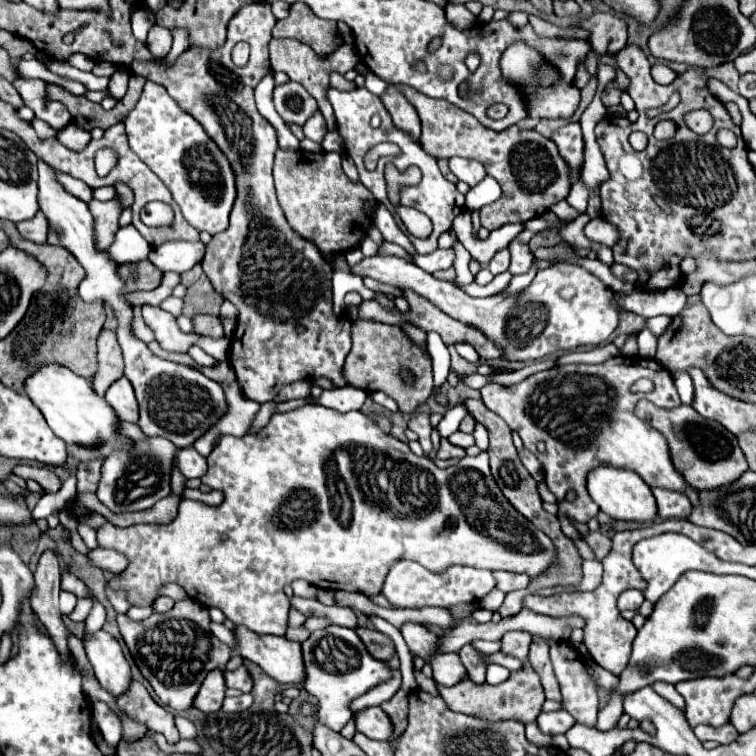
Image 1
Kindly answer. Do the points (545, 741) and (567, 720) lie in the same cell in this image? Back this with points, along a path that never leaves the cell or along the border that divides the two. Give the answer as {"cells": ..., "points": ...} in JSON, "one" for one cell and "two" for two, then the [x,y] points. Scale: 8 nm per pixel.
{"cells":"two","points":[[536,721],[539,729],[544,734],[553,736]]}

